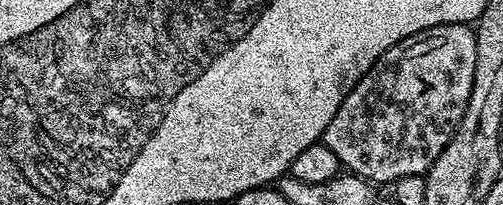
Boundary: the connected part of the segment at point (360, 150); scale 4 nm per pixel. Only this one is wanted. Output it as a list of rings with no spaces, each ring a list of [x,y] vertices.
[[[439,24],[435,28],[421,30],[409,38],[397,42],[397,46],[393,46],[385,54],[381,54],[379,61],[353,85],[351,93],[345,98],[345,102],[341,102],[337,114],[333,114],[333,122],[329,122],[329,126],[324,130],[322,143],[326,144],[329,150],[333,150],[333,154],[337,154],[340,165],[348,173],[354,173],[361,179],[370,181],[375,186],[379,186],[379,184],[387,184],[387,186],[394,185],[396,180],[405,178],[406,175],[421,175],[426,177],[427,171],[431,169],[433,162],[441,154],[441,150],[445,150],[445,146],[453,138],[453,134],[461,122],[462,115],[465,114],[466,104],[469,102],[470,90],[473,89],[473,74],[476,59],[477,42],[475,41],[475,32],[466,24]]]

